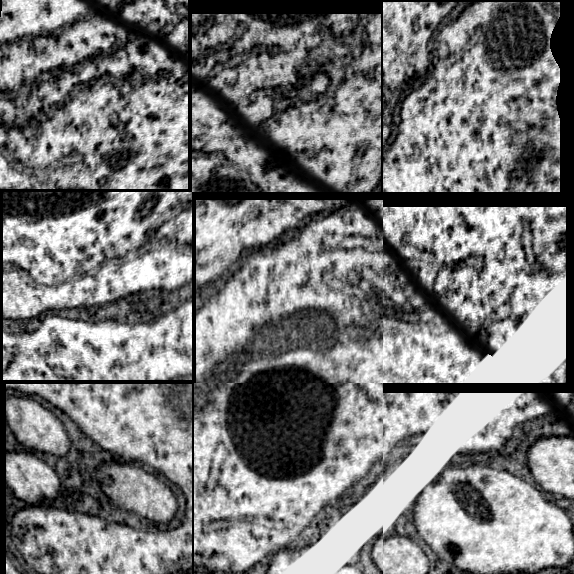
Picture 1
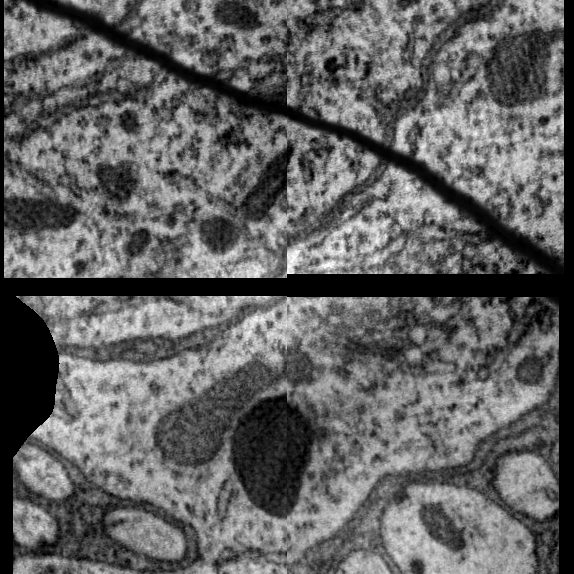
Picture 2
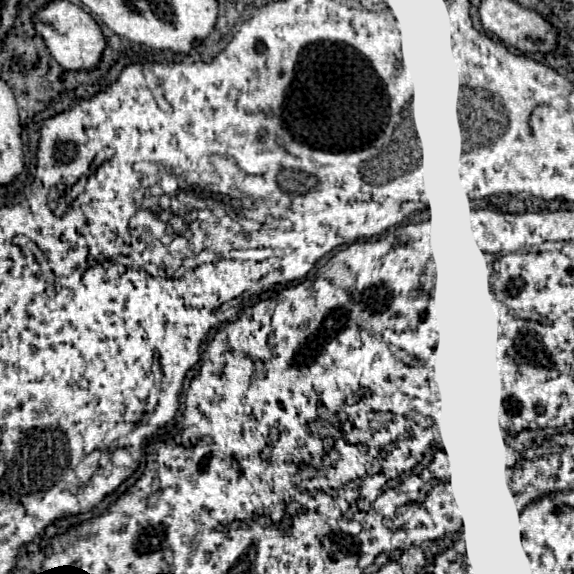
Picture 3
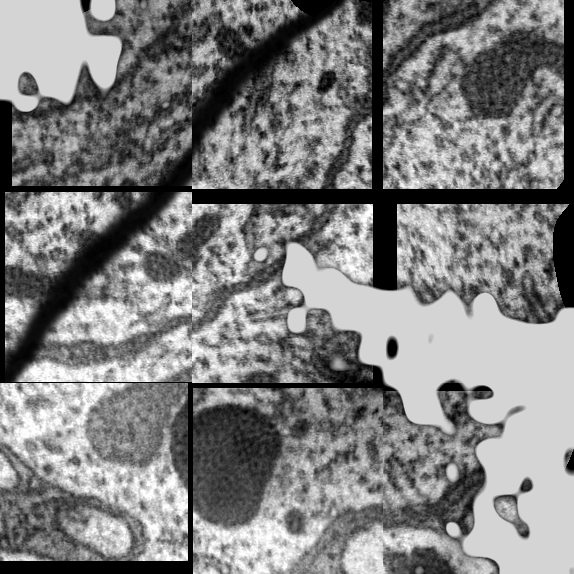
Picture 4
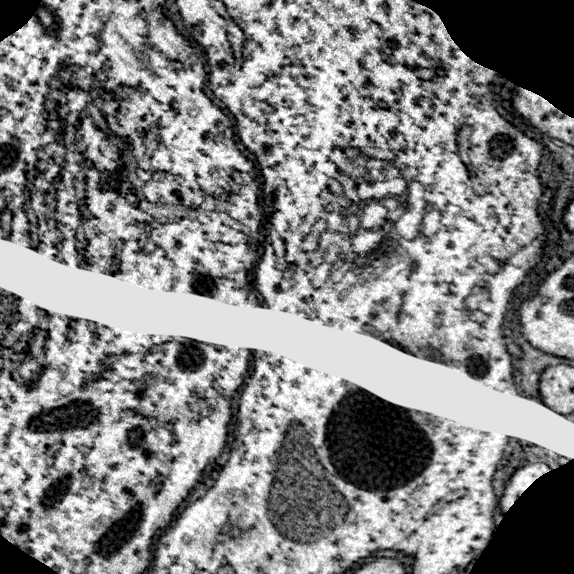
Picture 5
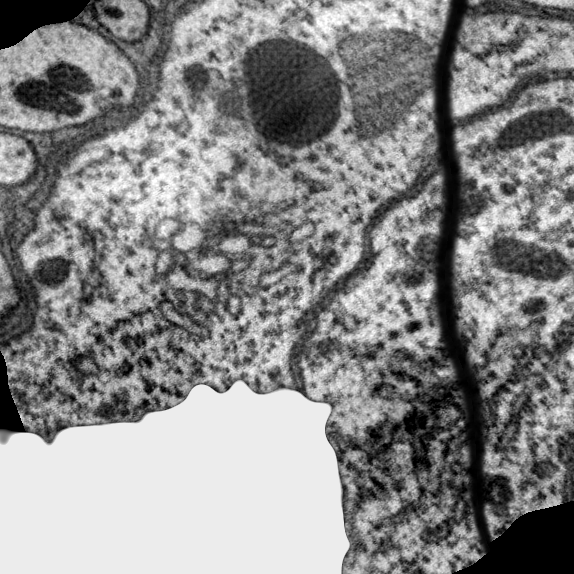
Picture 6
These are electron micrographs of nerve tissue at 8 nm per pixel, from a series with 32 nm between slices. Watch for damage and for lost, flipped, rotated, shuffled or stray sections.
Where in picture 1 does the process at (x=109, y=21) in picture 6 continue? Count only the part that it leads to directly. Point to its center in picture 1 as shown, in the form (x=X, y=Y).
(x=398, y=563)

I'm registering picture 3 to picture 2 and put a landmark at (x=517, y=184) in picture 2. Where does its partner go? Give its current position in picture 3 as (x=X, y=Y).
(x=53, y=348)

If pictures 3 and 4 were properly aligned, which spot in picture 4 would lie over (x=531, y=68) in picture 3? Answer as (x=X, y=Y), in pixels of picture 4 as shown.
(x=73, y=484)

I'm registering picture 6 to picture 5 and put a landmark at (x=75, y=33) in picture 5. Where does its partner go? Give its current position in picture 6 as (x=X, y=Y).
(x=398, y=560)

